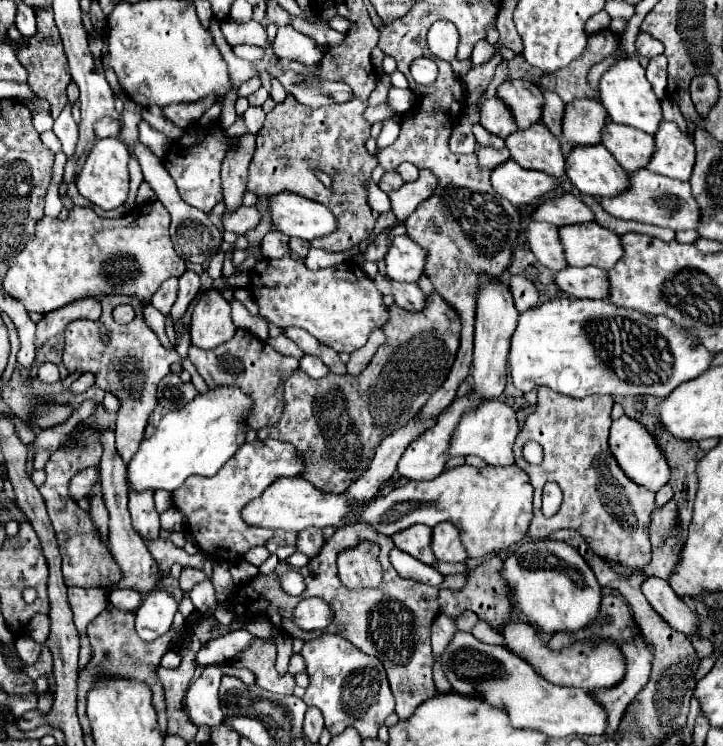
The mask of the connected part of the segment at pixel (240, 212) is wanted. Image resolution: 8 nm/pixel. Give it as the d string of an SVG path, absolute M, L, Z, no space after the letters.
M237 207L235 211L225 211L221 217L223 229L233 231L237 235L245 235L259 223L259 213L255 207Z

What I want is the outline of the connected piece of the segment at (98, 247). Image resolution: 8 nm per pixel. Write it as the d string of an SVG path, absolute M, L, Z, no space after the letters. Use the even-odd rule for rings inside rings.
M161 201L139 205L137 209L129 211L119 219L99 217L91 207L73 207L65 221L43 217L37 223L35 239L31 239L31 243L27 243L27 247L9 261L3 287L11 297L21 299L27 311L35 311L43 315L83 297L137 295L141 301L149 301L167 277L171 275L179 277L183 275L183 269L185 269L185 261L175 253L173 243L169 239L169 211L163 207ZM119 257L127 257L131 269L121 269L121 275L115 277L105 269L113 267L113 263Z

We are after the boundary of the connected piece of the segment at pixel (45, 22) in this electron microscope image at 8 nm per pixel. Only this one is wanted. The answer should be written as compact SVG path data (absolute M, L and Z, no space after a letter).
M51 9L37 11L37 35L27 39L27 45L19 45L19 55L17 57L29 73L27 83L37 93L37 97L49 101L51 115L55 119L67 103L65 89L71 81L71 73L67 71L67 55L63 55L63 45L59 43L59 31L55 31L55 21L53 21L53 15L51 15Z

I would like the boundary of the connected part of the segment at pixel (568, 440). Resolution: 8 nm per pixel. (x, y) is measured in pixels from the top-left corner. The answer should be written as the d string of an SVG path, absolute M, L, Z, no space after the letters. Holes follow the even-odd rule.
M541 387L539 389L539 401L535 411L527 417L521 433L515 439L513 445L513 453L515 453L515 463L529 475L531 485L535 487L535 517L529 525L529 537L537 539L545 539L549 537L553 531L557 529L577 529L587 543L591 545L591 549L601 555L607 561L619 561L623 565L629 567L645 567L645 563L651 559L651 543L649 543L649 523L651 523L651 511L653 501L655 501L655 493L647 491L645 487L639 487L635 483L631 483L623 471L619 471L619 465L615 463L609 445L607 445L607 435L609 435L609 427L611 427L611 407L613 407L613 397L611 395L589 395L585 399L573 399L573 397L565 397L559 395L555 391L551 391L549 387ZM529 439L535 439L543 445L543 453L545 459L541 465L529 465L523 457L521 457L521 445ZM547 483L557 483L563 491L563 503L557 515L553 517L543 517L541 515L541 491Z

